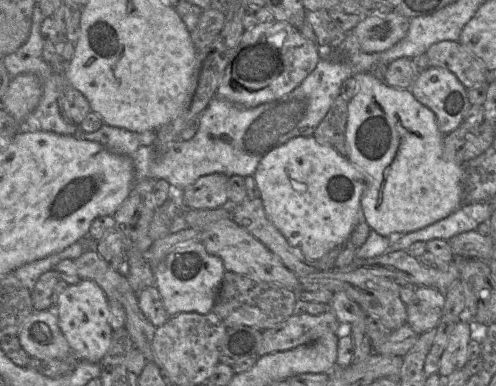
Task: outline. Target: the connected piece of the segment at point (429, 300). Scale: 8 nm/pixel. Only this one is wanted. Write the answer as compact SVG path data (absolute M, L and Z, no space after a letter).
M416 286L412 302L406 306L407 324L419 335L434 328L444 316L445 293L432 287Z

